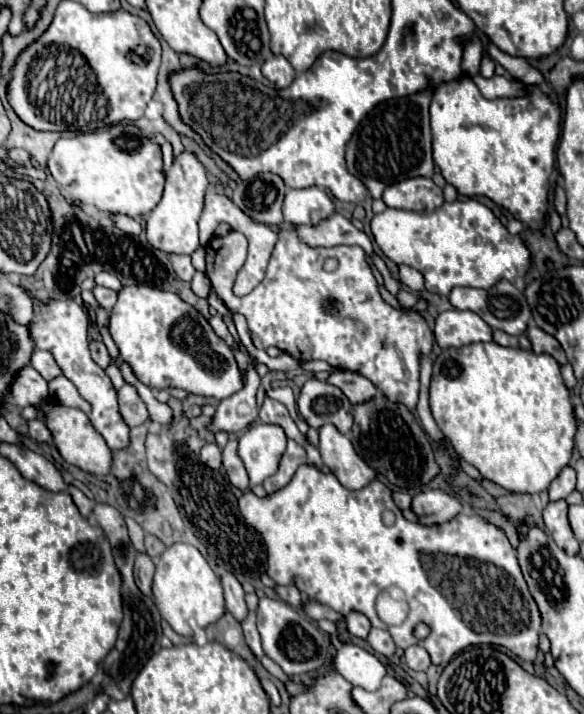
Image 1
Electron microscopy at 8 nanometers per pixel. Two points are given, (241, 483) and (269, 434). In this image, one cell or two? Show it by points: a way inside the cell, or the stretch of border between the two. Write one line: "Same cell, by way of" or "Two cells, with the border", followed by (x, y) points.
Two cells, with the border (238, 437), (238, 453), (240, 459), (242, 459), (244, 465), (246, 466), (246, 471), (249, 475), (249, 486)

